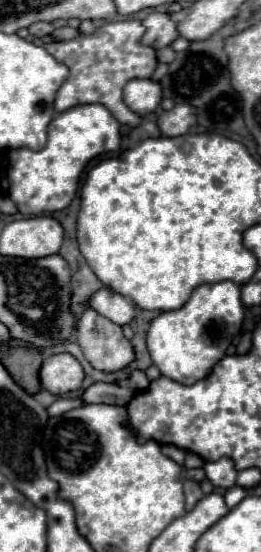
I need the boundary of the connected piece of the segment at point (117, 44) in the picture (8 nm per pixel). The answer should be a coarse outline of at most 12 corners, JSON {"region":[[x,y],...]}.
{"region":[[140,20],[44,44],[70,70],[54,112],[104,104],[120,124],[140,116],[122,88],[150,78],[154,48]]}

